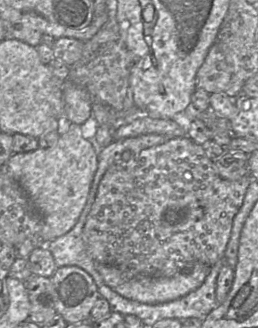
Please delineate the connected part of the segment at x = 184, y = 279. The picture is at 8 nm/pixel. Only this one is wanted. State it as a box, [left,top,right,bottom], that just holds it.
[95,264,211,304]

